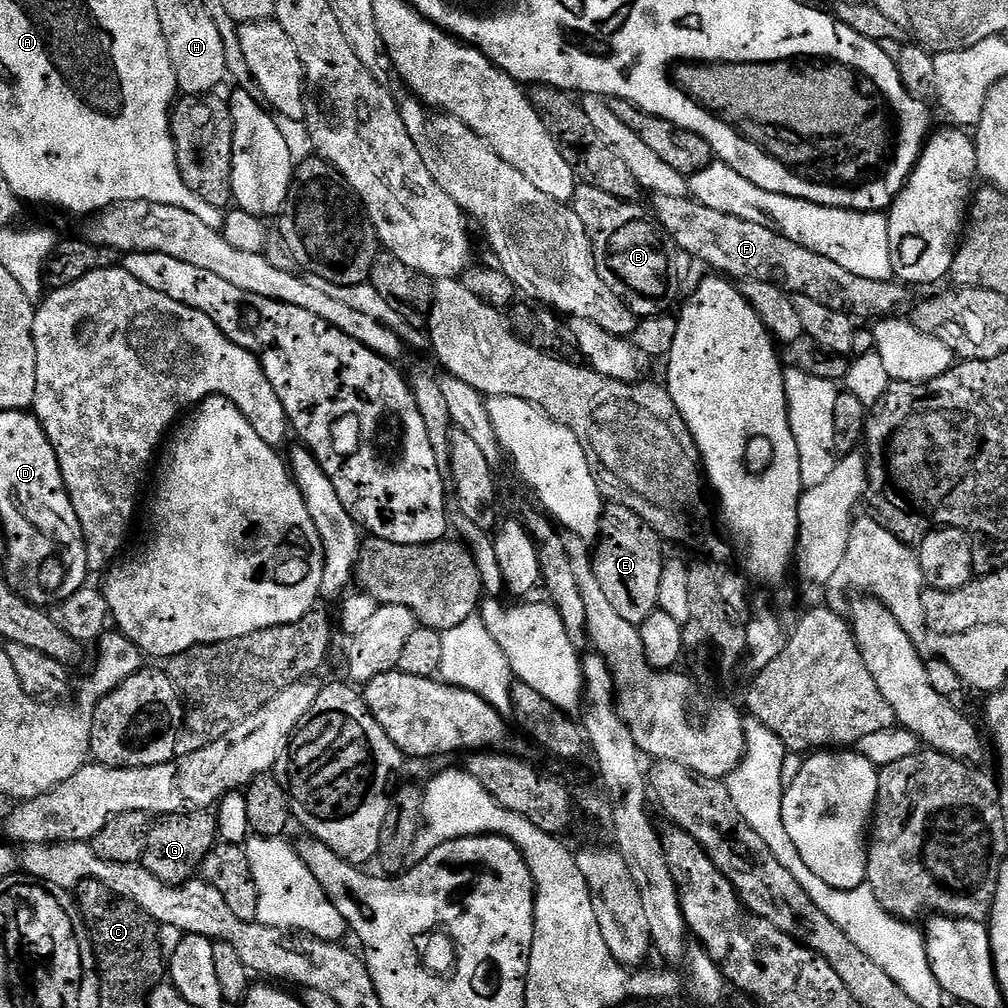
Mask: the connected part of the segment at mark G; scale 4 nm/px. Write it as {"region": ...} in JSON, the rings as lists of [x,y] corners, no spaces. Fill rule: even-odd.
{"region":[[[211,811],[179,812],[176,816],[157,819],[152,825],[142,867],[164,884],[187,884],[200,871],[200,864],[218,843],[217,817]]]}

